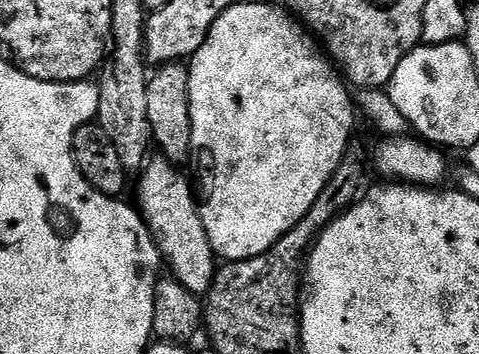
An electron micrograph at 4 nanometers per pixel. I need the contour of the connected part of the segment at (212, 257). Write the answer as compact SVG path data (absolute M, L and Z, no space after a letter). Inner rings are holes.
M170 159L148 160L138 174L138 212L151 230L162 260L171 264L170 272L190 293L205 295L210 291L217 272L217 254L211 246L209 235L203 222L201 205L195 202L195 193L182 173L180 166Z

